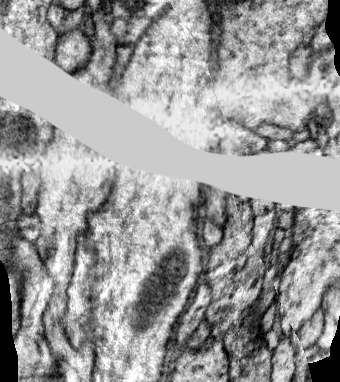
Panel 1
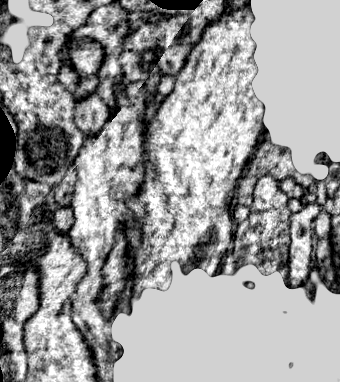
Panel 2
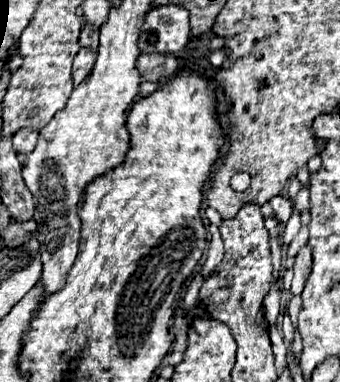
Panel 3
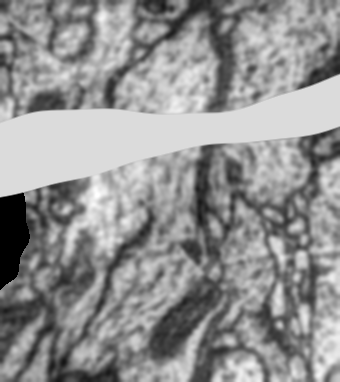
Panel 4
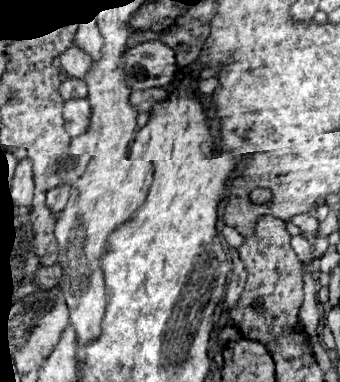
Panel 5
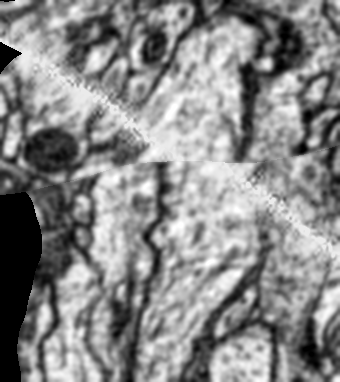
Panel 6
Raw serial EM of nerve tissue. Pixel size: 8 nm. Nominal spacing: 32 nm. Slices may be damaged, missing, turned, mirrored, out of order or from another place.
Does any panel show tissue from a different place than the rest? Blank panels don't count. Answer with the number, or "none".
none

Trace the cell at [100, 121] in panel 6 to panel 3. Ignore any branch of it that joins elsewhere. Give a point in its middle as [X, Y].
[84, 62]

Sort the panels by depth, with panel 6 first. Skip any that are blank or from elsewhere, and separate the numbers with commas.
6, 2, 1, 4, 5, 3

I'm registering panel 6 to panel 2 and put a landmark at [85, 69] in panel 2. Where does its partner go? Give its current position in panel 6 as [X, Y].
[97, 64]

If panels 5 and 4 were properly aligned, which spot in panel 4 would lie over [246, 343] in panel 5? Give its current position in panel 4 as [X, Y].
[241, 352]

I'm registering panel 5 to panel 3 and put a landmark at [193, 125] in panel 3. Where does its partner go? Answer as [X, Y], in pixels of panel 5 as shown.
[183, 139]

